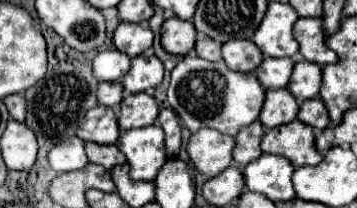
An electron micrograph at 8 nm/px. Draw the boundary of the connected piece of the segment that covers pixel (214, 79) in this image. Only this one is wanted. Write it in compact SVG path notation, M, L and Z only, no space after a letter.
M185 55L171 73L167 101L191 133L211 127L235 137L241 127L257 121L261 105L265 103L265 89L259 87L255 73L237 73L223 61L207 61L197 55Z

